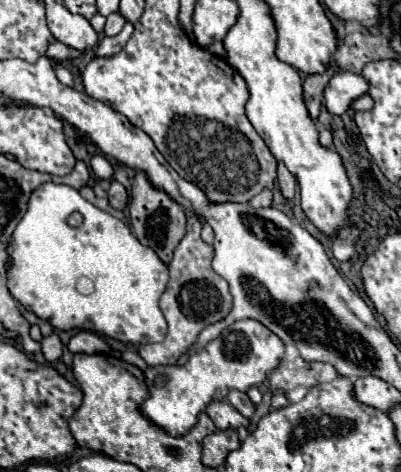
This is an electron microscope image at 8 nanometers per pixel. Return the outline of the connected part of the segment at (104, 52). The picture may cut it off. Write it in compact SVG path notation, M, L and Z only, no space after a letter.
M126 23L124 29L122 29L116 37L104 37L102 43L98 45L96 55L98 55L98 57L112 57L112 55L120 53L120 49L122 49L122 47L126 45L126 41L130 39L132 31L134 31L134 25L132 25L132 23Z

